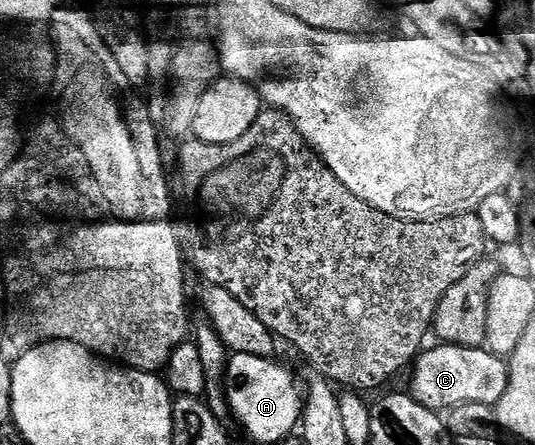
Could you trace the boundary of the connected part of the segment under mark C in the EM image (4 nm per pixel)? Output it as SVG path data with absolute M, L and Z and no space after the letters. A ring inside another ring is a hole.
M442 342L434 346L436 348L420 351L410 369L409 392L417 402L421 402L421 406L443 414L462 404L494 406L501 402L501 396L509 386L509 364L504 357L494 356L486 347L470 348Z

